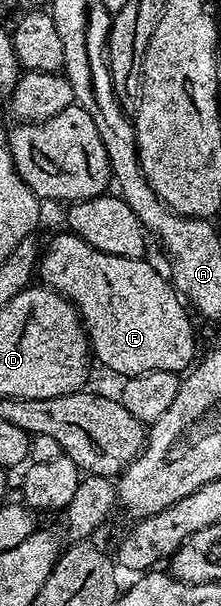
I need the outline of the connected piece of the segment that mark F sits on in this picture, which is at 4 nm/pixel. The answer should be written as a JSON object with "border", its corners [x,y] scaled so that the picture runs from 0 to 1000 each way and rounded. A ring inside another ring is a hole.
{"border":[[[290,386],[226,404],[222,417],[181,429],[176,447],[204,452],[217,472],[312,488],[357,505],[434,597],[443,592],[466,604],[534,612],[548,622],[638,619],[656,612],[833,614],[878,597],[891,559],[873,554],[873,533],[837,515],[842,502],[769,462],[742,452],[729,455],[670,426],[597,427],[466,417],[380,401],[353,388]]]}

